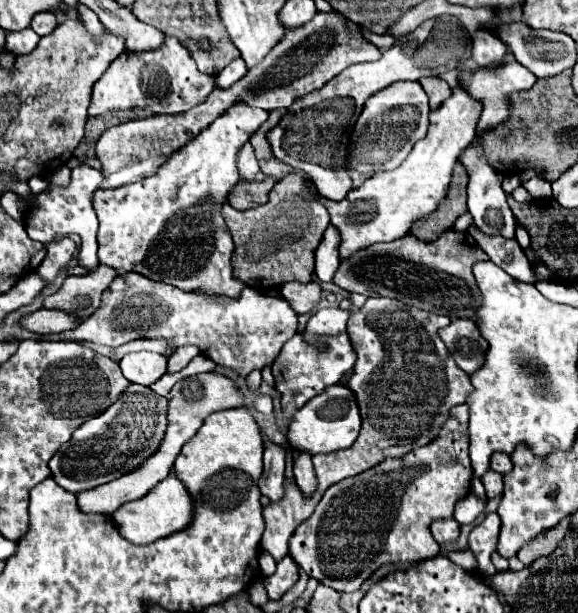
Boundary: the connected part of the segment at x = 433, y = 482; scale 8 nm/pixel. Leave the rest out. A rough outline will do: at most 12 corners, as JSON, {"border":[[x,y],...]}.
{"border":[[468,405],[324,493],[290,537],[322,585],[440,553],[470,493]]}

